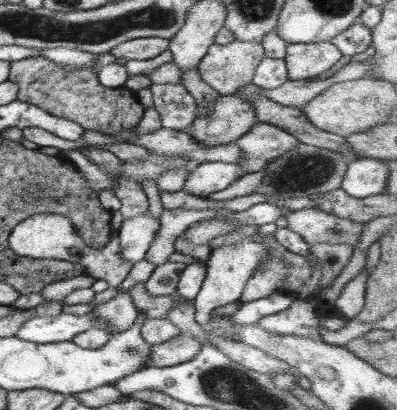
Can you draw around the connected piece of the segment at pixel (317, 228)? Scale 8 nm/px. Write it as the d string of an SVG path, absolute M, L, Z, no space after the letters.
M303 208L286 215L291 231L298 233L305 243L346 243L352 249L357 245L364 223L337 217L319 208Z

